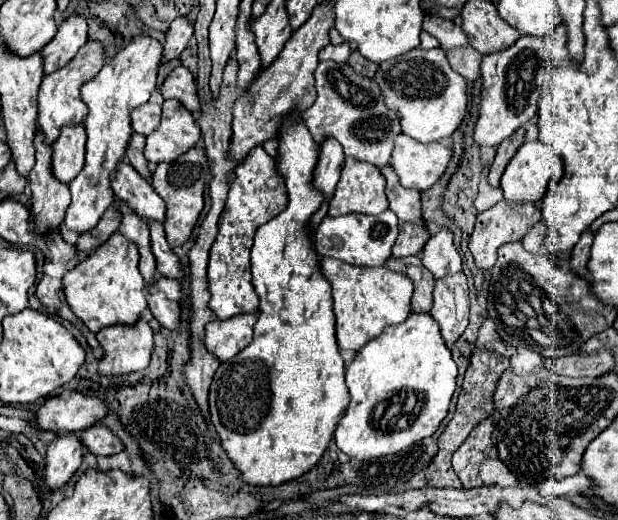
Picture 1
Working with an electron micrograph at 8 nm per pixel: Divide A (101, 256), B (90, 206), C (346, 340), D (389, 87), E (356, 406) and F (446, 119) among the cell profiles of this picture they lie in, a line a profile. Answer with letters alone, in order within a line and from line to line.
A
B
C
D F
E

